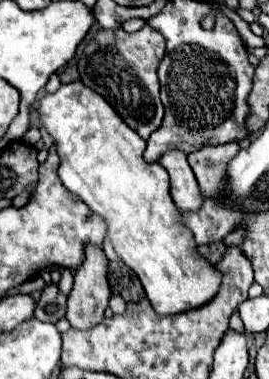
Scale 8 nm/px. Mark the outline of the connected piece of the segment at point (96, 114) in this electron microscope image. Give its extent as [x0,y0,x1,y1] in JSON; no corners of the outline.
[35,81,221,313]

